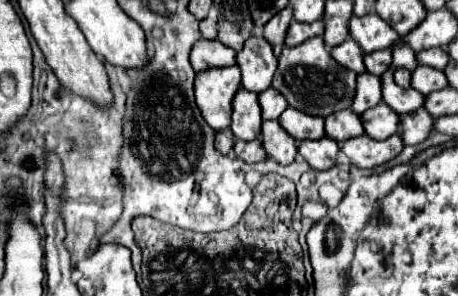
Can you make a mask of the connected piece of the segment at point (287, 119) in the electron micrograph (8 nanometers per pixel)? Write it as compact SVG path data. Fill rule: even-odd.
M288 107L278 121L298 141L322 139L326 135L324 133L324 119L318 119L316 115L306 115L294 107Z

